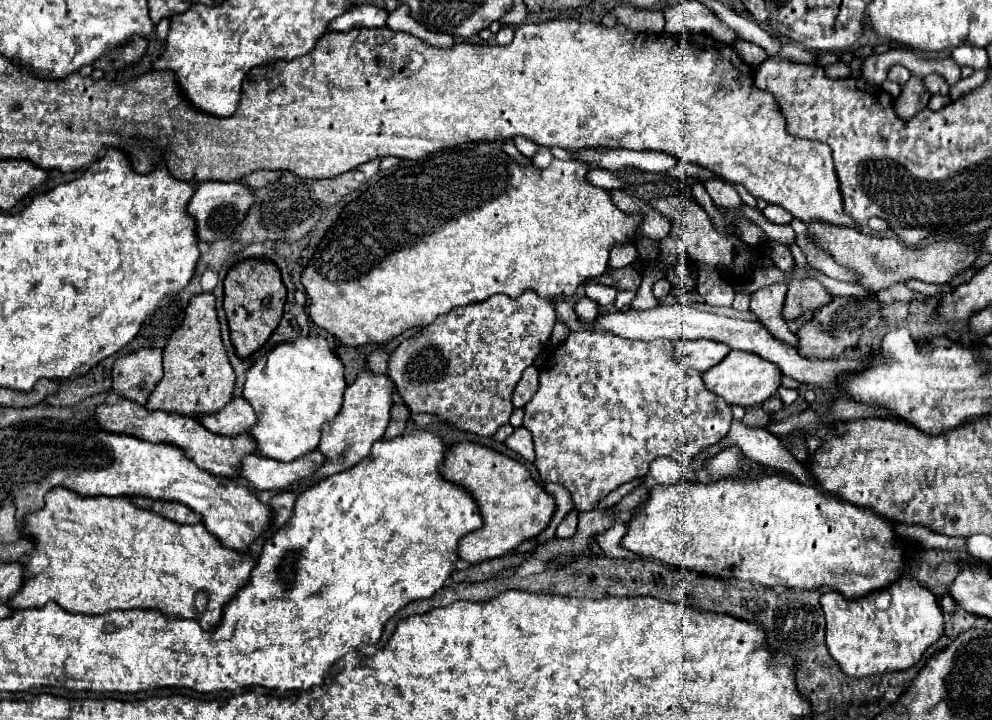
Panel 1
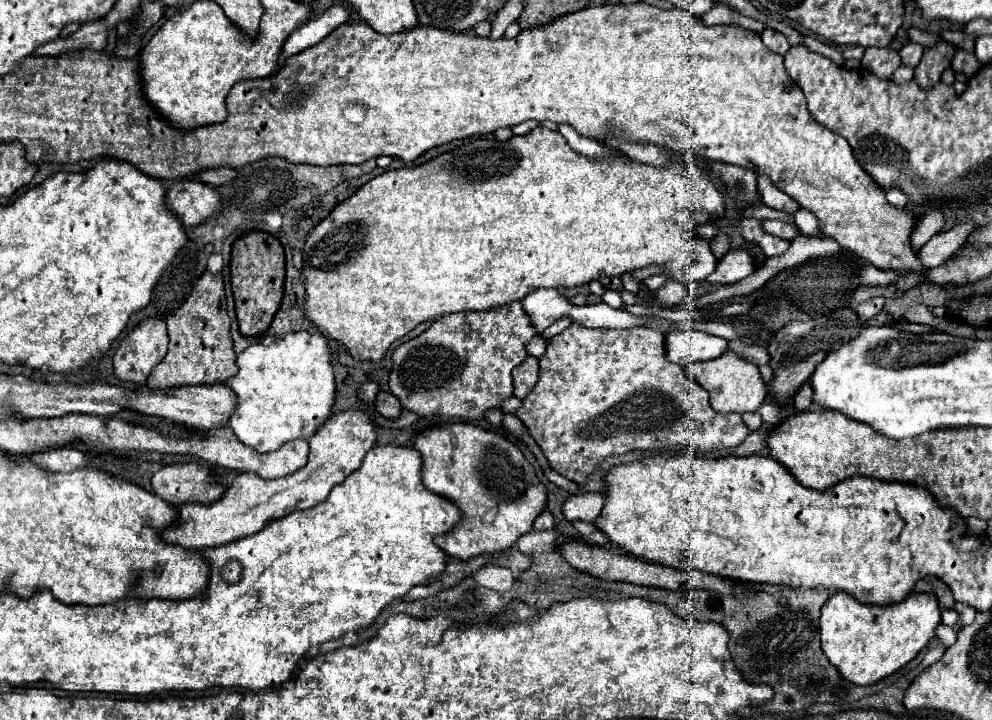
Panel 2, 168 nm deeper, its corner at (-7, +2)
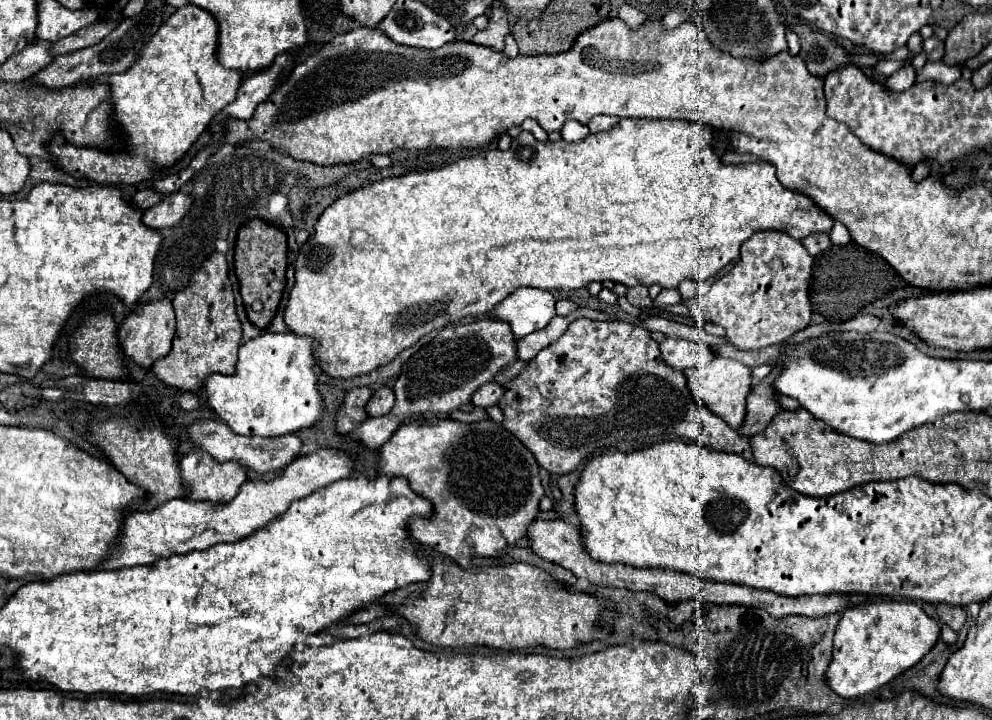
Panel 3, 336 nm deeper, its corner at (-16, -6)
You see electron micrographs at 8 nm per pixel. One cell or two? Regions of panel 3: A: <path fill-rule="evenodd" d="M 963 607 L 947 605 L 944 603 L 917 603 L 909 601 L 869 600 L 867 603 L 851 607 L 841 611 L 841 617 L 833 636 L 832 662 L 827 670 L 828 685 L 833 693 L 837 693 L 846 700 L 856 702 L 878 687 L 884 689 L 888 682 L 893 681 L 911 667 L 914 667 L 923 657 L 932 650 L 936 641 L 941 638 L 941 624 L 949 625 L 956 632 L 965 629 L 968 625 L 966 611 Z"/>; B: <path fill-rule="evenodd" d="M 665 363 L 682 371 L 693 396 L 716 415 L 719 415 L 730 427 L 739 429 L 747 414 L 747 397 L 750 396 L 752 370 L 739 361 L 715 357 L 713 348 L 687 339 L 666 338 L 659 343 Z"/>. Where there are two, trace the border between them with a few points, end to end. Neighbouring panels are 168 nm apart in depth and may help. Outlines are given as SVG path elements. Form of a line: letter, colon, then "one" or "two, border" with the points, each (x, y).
A: two, border (922, 603), (923, 610), (940, 624)
B: two, border (714, 355), (707, 364), (689, 367), (682, 371)

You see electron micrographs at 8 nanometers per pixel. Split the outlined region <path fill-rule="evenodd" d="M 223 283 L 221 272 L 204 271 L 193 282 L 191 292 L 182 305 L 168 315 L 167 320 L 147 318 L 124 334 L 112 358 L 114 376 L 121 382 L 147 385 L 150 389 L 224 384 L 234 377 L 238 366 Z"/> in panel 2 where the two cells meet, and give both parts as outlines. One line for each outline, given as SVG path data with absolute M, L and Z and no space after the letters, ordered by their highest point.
M204 271L196 281L193 282L191 292L177 310L168 315L166 327L168 330L168 350L161 363L152 369L146 385L150 389L170 389L187 385L204 385L211 383L224 384L230 377L234 377L238 370L236 363L236 352L230 335L232 320L227 315L224 280L220 273Z
M147 318L133 327L129 333L124 334L124 339L119 343L113 355L114 376L121 382L129 382L135 386L146 385L151 371L161 363L168 350L168 330L166 320L161 318Z

